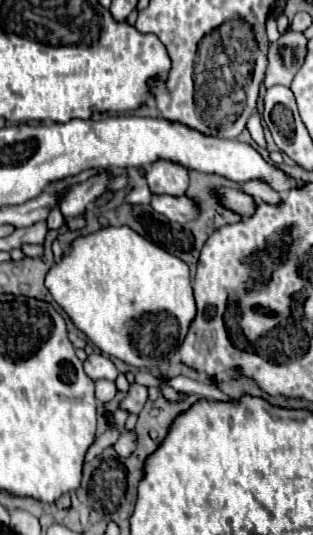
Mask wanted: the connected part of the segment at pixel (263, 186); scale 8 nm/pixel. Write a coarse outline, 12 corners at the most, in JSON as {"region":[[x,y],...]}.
{"region":[[245,181],[241,187],[259,201],[275,203],[279,193],[267,181]]}

